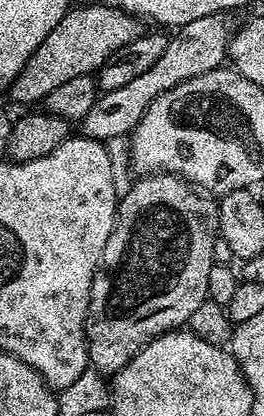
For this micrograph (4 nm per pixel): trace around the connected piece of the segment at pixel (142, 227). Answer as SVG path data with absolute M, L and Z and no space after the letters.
M159 173L156 175L146 175L138 177L131 182L128 193L121 196L118 205L118 216L114 218L114 228L108 237L108 245L104 245L104 253L98 272L94 275L94 284L90 290L90 313L86 325L86 351L90 354L89 366L103 377L113 377L117 375L136 353L143 351L146 346L156 337L160 337L169 331L176 331L185 328L189 324L192 313L200 309L200 305L208 299L208 273L216 265L214 257L214 241L218 235L218 203L209 194L195 189L186 180L178 178L176 175Z

